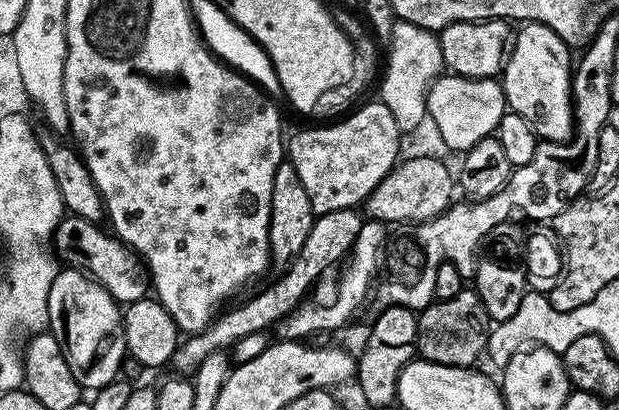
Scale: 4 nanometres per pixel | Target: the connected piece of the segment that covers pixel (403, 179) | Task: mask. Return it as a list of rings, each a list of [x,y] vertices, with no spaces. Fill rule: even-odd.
[[[411,157],[400,160],[395,168],[391,169],[385,175],[385,179],[381,179],[381,183],[377,183],[377,187],[370,193],[365,202],[366,216],[373,220],[379,220],[386,223],[392,221],[411,221],[410,223],[422,223],[425,221],[432,221],[434,217],[440,217],[446,209],[451,208],[456,189],[457,181],[447,170],[447,165],[443,161],[438,161],[435,157]]]

